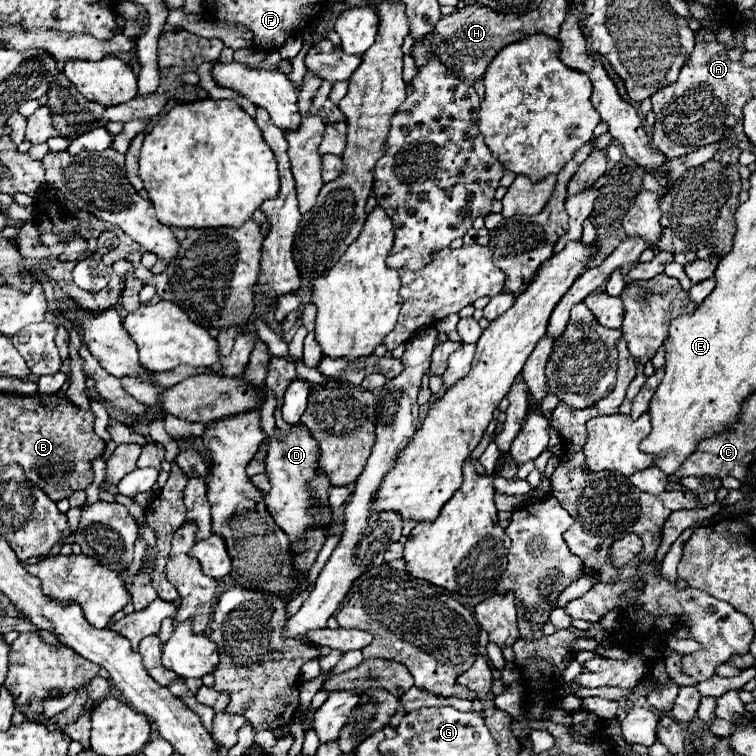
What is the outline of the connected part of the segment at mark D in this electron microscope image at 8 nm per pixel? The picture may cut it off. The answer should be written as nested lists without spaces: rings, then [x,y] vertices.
[[[292,424],[288,428],[274,428],[274,436],[266,438],[266,476],[270,480],[270,492],[264,496],[266,508],[274,522],[290,536],[300,538],[306,528],[312,528],[316,520],[312,520],[312,498],[306,490],[306,482],[314,476],[318,468],[318,444],[312,440],[308,428],[302,424]]]

